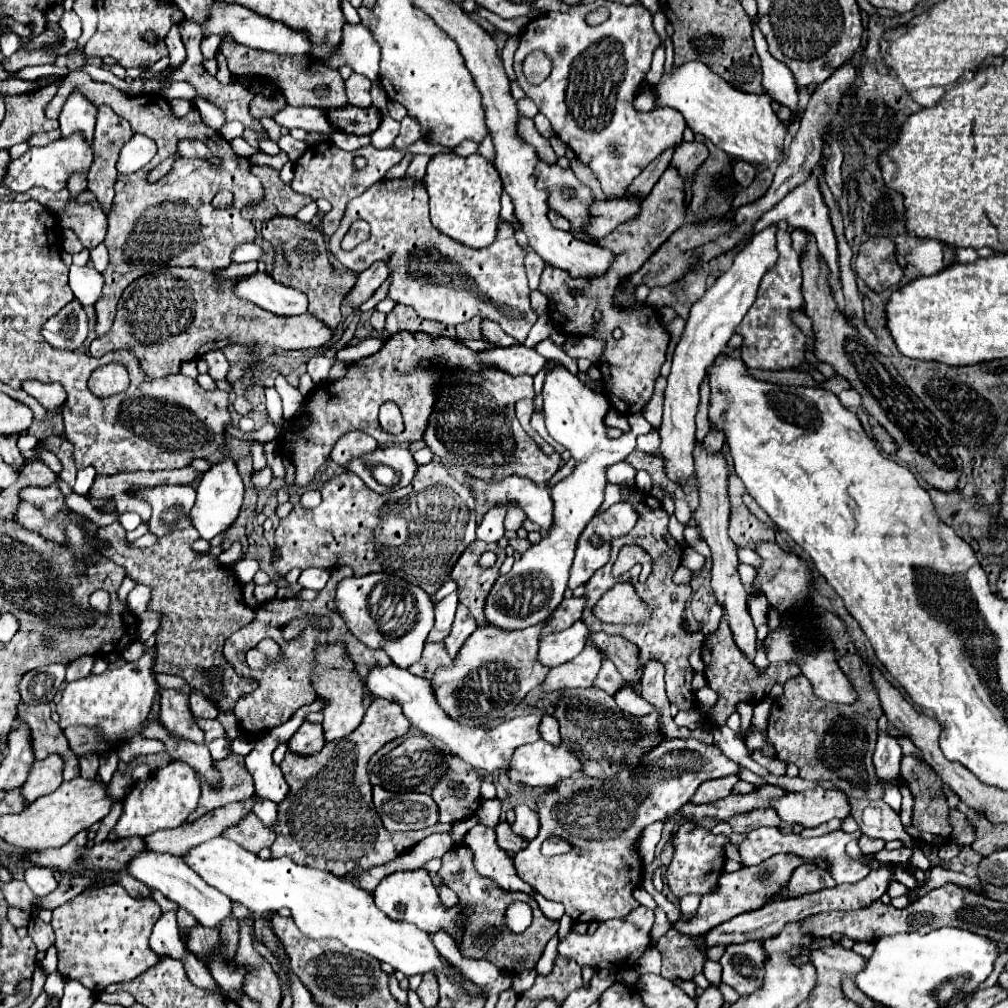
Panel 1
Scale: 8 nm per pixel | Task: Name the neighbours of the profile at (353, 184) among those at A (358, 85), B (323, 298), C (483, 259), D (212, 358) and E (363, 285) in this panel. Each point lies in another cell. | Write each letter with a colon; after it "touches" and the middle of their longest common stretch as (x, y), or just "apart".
A: apart
B: touches (323, 233)
C: touches (347, 204)
D: apart
E: apart

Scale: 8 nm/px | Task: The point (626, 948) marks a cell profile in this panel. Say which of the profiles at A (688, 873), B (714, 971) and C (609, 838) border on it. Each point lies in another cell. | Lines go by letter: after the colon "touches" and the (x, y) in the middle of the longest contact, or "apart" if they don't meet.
A: apart
B: apart
C: touches (620, 917)

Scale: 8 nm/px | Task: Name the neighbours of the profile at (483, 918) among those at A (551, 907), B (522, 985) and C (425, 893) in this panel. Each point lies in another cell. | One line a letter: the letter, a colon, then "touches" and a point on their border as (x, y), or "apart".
A: touches (542, 910)
B: touches (523, 970)
C: touches (460, 922)

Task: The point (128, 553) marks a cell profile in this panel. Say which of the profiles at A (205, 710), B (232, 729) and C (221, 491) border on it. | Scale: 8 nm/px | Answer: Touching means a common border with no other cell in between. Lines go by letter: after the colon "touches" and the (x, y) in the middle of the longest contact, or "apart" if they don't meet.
A: touches (208, 698)
B: touches (227, 710)
C: touches (196, 531)

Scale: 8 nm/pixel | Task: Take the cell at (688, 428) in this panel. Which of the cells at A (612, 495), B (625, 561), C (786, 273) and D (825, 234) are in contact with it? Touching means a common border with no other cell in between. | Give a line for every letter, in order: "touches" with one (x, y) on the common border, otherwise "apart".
A: apart
B: apart
C: touches (761, 280)
D: touches (765, 228)

